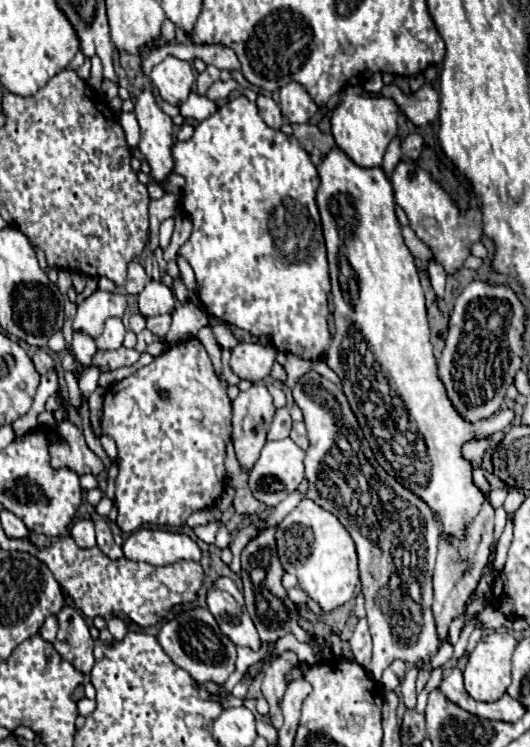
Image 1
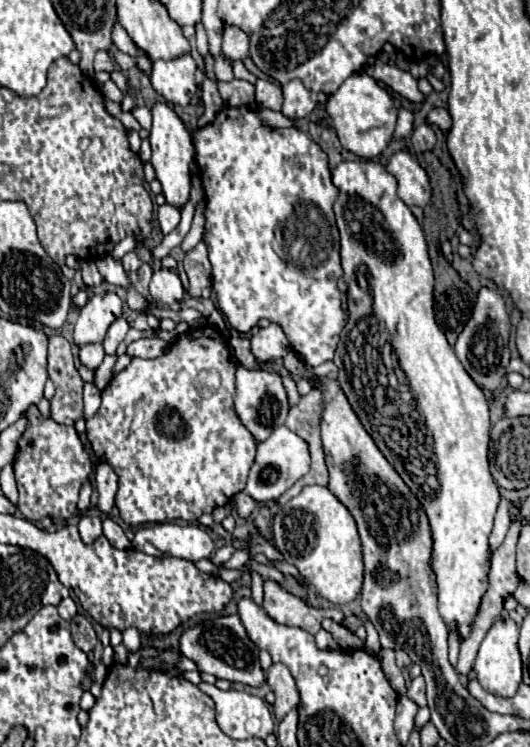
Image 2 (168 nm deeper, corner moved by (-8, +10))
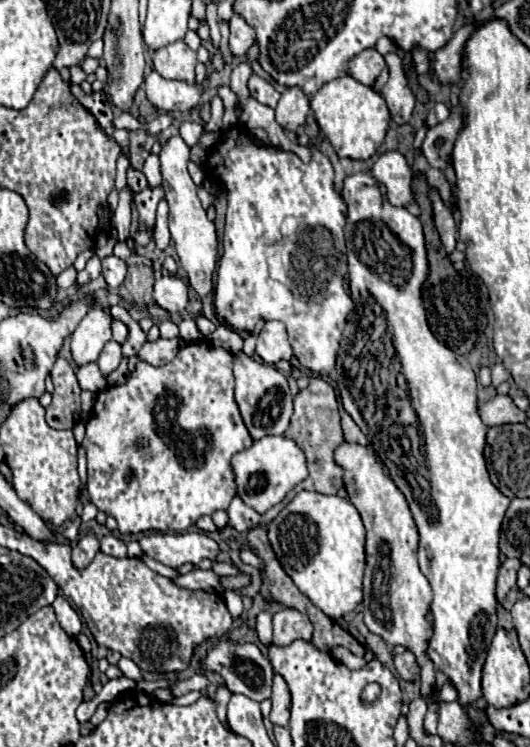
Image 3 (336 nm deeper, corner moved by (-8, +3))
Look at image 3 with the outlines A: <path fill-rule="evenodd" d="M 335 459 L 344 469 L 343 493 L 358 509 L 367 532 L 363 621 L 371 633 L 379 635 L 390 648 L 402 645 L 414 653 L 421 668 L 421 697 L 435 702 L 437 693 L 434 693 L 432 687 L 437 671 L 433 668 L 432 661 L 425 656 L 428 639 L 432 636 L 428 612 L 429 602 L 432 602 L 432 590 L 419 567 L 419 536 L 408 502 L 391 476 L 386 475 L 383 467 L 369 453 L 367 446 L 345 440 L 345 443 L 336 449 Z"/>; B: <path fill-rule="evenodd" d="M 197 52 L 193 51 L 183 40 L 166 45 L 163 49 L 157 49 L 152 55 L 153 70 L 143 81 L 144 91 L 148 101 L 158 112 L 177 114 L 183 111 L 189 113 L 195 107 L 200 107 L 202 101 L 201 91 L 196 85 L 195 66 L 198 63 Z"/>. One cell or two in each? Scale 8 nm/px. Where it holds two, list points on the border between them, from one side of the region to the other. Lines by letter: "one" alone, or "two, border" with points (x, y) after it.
A: one
B: two, border (153, 70), (155, 69), (166, 78), (184, 80), (190, 84), (195, 84)

